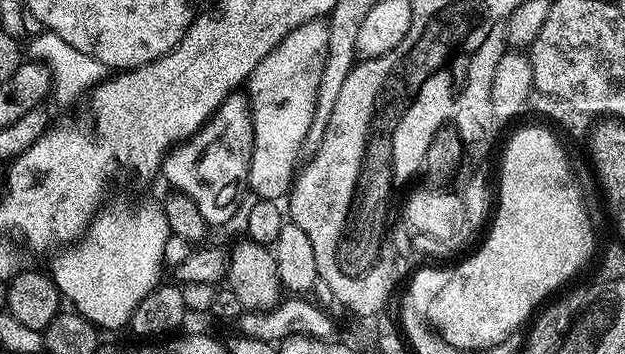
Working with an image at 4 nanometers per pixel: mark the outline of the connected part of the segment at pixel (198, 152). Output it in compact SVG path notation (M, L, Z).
M243 93L231 94L212 114L208 123L188 141L169 151L164 159L162 178L172 185L173 191L183 194L198 204L198 212L208 221L209 227L216 228L228 222L240 206L240 193L245 193L252 159L252 111Z

